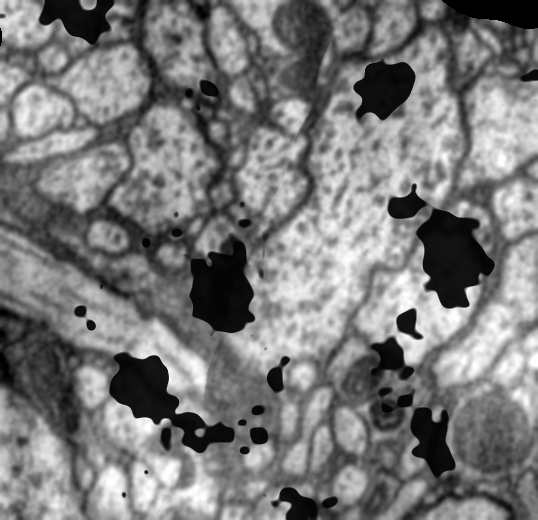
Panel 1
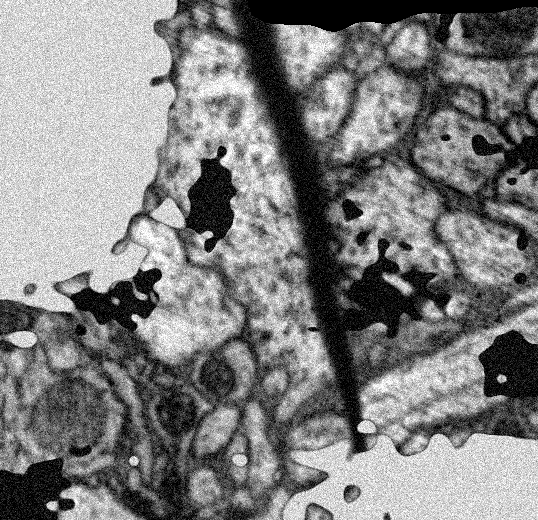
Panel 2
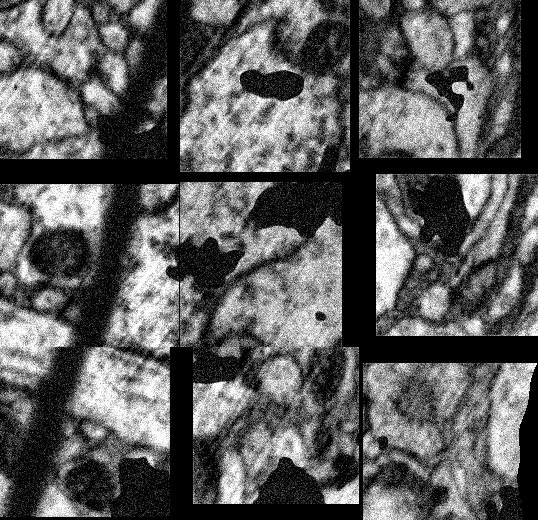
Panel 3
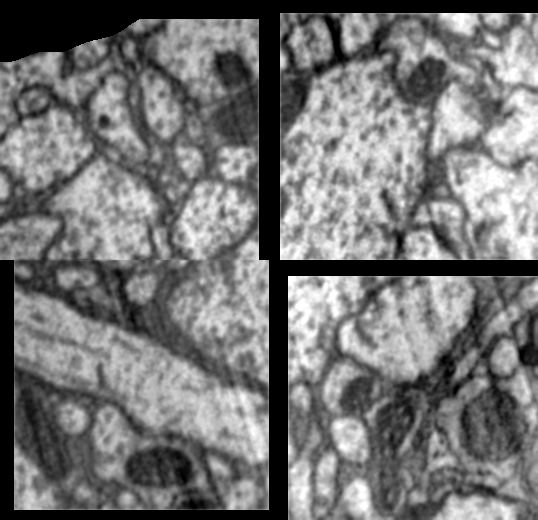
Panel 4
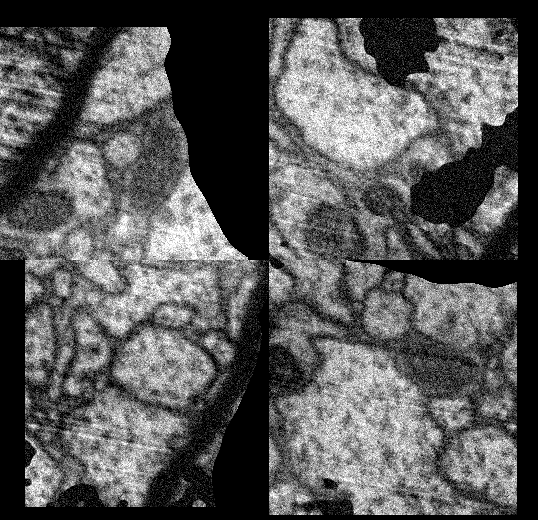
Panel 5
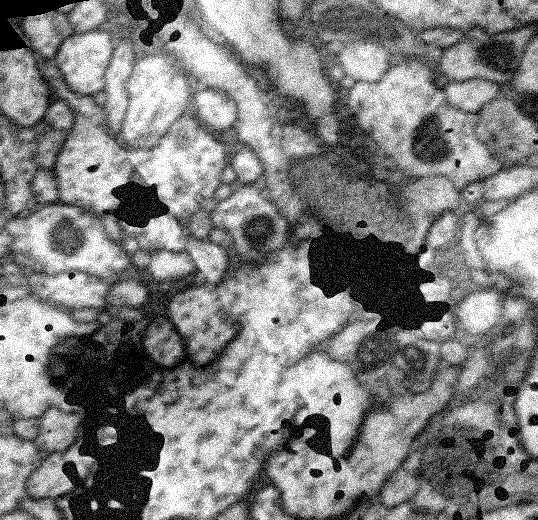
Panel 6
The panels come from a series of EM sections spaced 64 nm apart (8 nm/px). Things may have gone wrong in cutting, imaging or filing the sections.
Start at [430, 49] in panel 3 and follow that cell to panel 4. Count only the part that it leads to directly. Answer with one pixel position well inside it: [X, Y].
[517, 63]

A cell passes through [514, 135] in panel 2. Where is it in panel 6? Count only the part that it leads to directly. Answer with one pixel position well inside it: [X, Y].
[58, 114]

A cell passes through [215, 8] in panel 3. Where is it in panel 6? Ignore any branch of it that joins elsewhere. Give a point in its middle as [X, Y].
[57, 429]

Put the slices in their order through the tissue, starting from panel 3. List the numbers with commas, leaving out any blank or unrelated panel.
3, 5, 4, 2, 1, 6

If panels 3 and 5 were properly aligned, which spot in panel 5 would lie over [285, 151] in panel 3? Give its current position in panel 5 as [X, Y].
[343, 466]

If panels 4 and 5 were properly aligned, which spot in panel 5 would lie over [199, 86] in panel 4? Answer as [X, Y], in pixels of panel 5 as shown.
[482, 333]

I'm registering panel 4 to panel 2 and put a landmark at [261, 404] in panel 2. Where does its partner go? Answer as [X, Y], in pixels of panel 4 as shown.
[310, 413]

